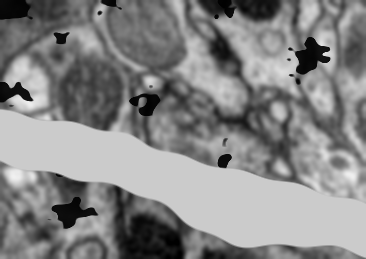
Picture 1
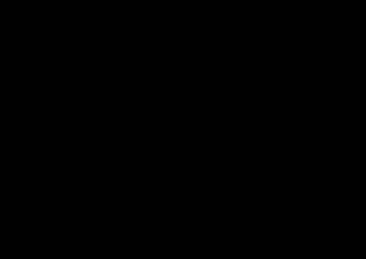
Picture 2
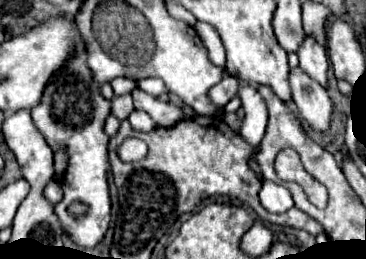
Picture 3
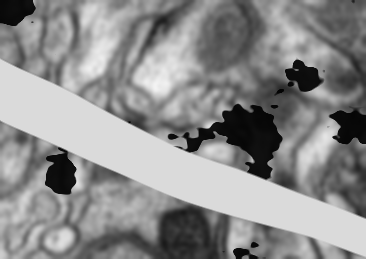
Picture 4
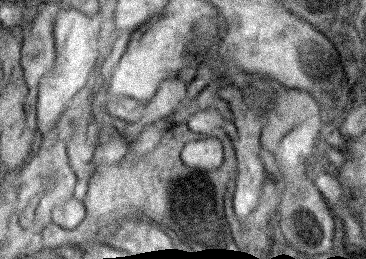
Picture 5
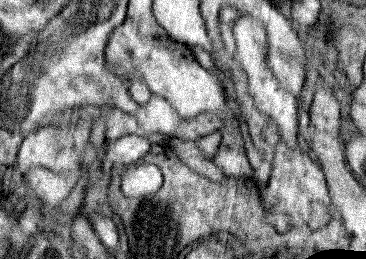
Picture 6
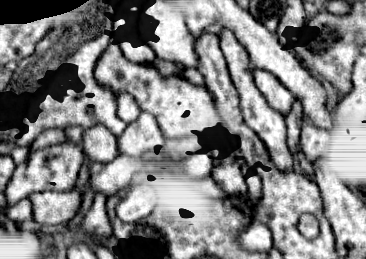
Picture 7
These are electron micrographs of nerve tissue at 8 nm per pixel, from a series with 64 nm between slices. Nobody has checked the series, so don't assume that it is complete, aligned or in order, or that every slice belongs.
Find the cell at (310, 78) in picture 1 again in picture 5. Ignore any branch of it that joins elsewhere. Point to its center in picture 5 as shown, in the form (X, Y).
(15, 145)

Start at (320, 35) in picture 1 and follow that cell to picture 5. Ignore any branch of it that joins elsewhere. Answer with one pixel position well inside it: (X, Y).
(8, 108)

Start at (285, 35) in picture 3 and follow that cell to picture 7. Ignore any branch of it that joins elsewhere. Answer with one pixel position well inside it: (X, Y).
(279, 97)

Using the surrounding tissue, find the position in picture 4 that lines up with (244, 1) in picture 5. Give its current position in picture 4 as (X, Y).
(269, 8)

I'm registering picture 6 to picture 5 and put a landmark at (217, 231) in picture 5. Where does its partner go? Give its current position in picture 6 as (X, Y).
(138, 257)

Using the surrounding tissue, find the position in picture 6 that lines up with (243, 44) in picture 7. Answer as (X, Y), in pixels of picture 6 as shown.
(256, 29)

